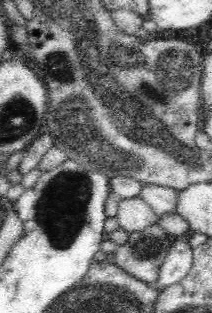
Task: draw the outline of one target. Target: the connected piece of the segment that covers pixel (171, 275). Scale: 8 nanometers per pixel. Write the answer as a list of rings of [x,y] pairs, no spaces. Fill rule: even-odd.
[[[187,234],[173,238],[165,261],[157,274],[157,280],[151,284],[157,292],[177,284],[192,268],[193,248],[187,241]]]

